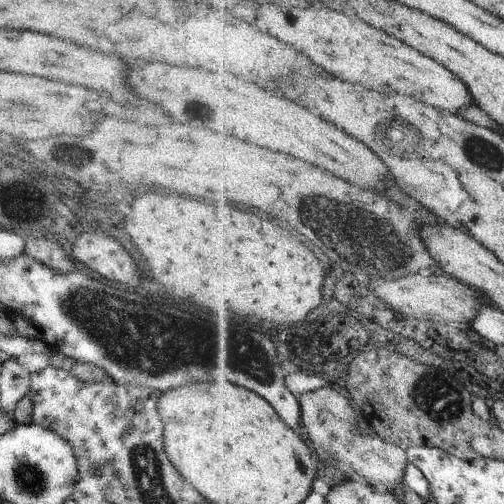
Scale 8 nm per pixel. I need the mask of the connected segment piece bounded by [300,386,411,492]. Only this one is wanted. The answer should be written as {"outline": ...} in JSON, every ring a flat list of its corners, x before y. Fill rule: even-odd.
{"outline":[[337,386,326,387,308,392,300,399,308,437,324,458,332,458,335,464,349,464,357,477,390,492,396,492,400,484,406,481,406,468,408,462,411,462,408,451,397,444,386,442,380,435,364,434,360,430,363,417,354,410,345,390]]}

